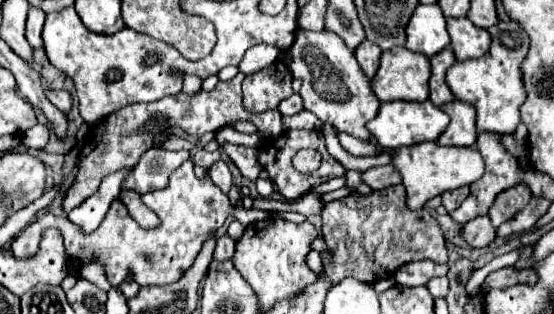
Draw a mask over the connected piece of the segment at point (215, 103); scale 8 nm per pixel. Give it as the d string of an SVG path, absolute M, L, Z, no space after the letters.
M237 73L229 81L219 81L217 87L209 93L207 91L199 91L195 95L179 93L173 97L159 99L155 103L133 103L129 107L123 107L123 109L111 113L107 119L101 121L99 127L91 127L93 131L89 131L89 135L83 143L81 155L79 155L79 161L81 161L79 175L65 195L63 211L69 213L77 205L81 205L87 197L91 197L97 191L97 187L105 175L115 173L115 171L125 169L125 167L133 167L139 161L141 153L151 147L151 141L153 141L151 135L165 131L167 127L177 125L177 127L183 127L183 131L187 131L191 135L203 135L203 133L217 131L225 125L231 125L231 123L243 119L243 121L255 123L264 140L277 139L284 132L283 127L281 127L281 113L265 111L265 113L255 115L255 113L245 111L241 105L241 81L243 81L243 77L245 75Z

